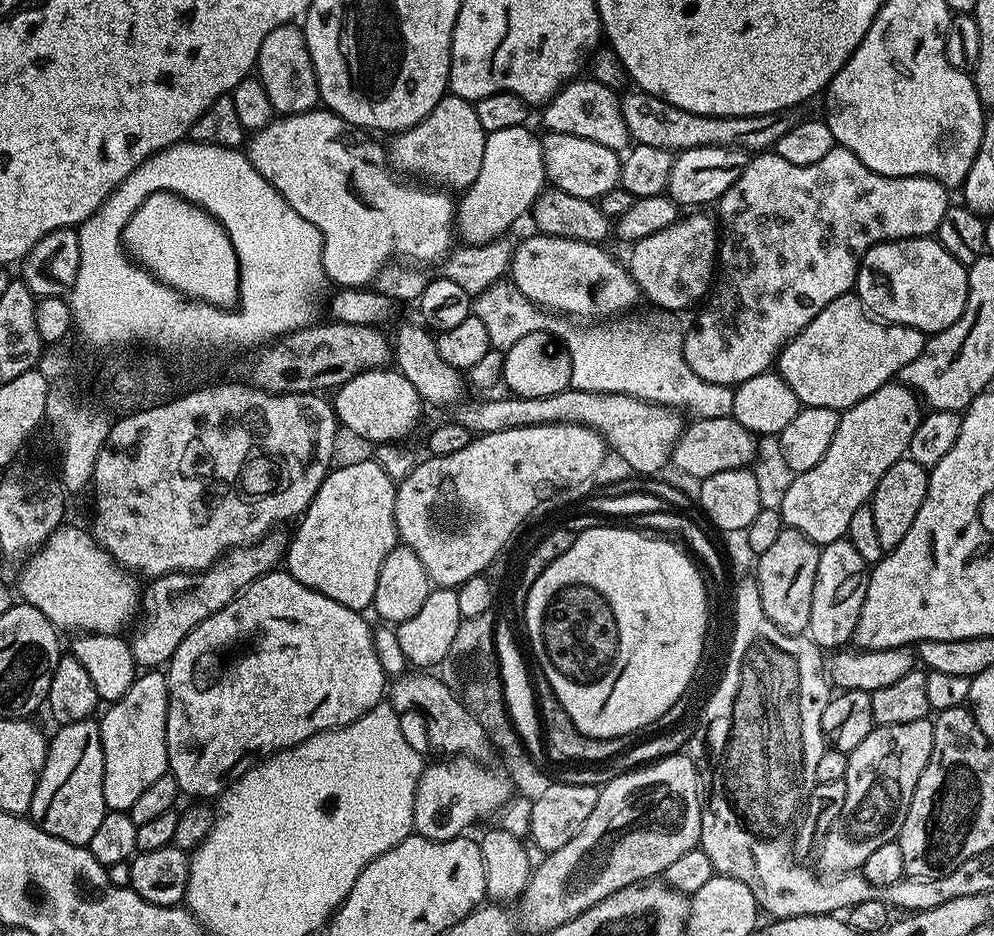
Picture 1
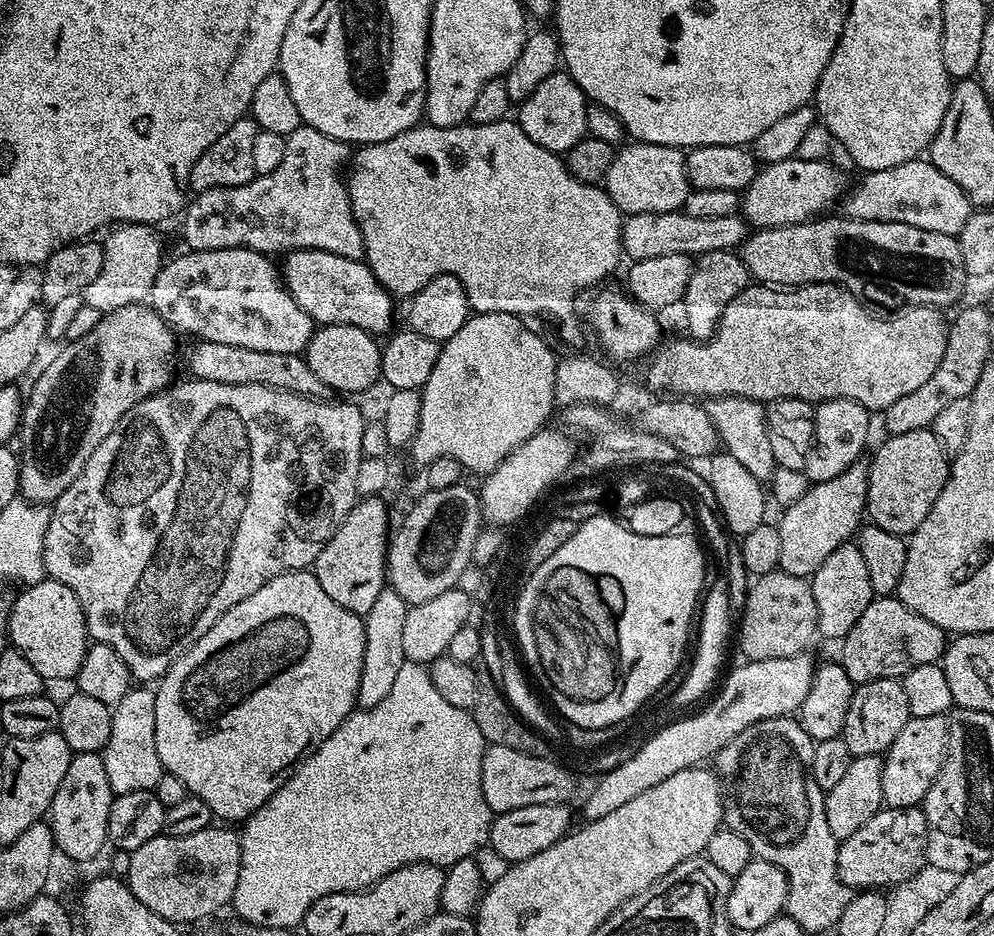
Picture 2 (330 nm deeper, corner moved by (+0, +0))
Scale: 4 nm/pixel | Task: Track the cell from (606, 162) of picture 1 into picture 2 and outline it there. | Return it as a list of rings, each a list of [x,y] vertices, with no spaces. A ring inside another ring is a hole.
[[[628,142],[619,149],[616,157],[607,161],[604,169],[602,187],[614,202],[616,209],[622,214],[662,214],[663,212],[679,212],[683,209],[690,191],[686,174],[686,156],[681,149],[662,146],[661,144],[642,144]]]

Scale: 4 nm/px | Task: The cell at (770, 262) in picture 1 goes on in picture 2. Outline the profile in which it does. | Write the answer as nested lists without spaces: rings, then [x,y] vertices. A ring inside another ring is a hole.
[[[928,158],[902,162],[902,166],[890,166],[890,170],[864,172],[861,177],[842,200],[843,215],[853,220],[898,222],[918,226],[918,230],[934,230],[934,234],[959,237],[962,226],[966,226],[966,218],[970,218],[974,210],[962,186],[946,178]]]

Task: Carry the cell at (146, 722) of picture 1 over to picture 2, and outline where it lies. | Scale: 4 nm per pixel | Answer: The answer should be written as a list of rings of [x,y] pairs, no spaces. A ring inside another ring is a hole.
[[[133,686],[112,708],[110,742],[106,742],[102,755],[110,790],[116,796],[153,791],[158,786],[158,778],[162,778],[165,770],[158,758],[158,746],[154,746],[155,705],[156,694],[151,687]]]

